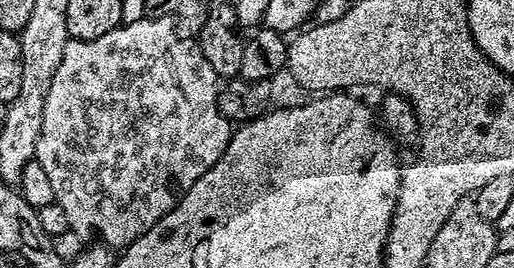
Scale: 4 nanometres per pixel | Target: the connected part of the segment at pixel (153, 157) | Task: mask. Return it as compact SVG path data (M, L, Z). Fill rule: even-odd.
M169 16L144 18L132 24L123 24L109 30L109 34L101 34L101 38L96 40L68 39L65 50L61 54L61 66L57 66L57 74L53 74L53 82L49 86L49 94L45 98L45 118L41 122L41 134L37 142L34 160L41 162L41 167L45 170L45 175L53 186L55 203L61 206L61 210L65 210L68 229L79 236L96 236L99 239L96 241L102 242L112 249L116 248L115 250L131 244L138 236L142 236L151 229L170 208L174 208L178 204L179 197L184 196L190 190L193 182L197 182L197 178L201 178L201 174L208 172L218 162L223 153L222 147L219 146L203 148L200 152L195 149L195 116L191 113L195 104L191 99L194 98L195 92L214 93L217 88L217 77L203 56L196 55L195 60L193 57L187 56L186 46L179 44L179 36L175 33L175 22Z

